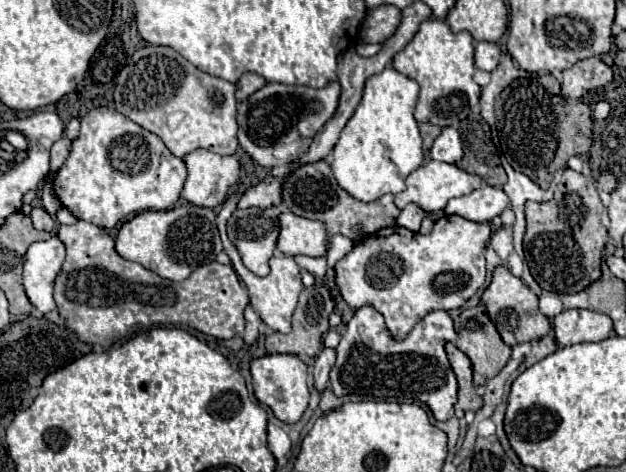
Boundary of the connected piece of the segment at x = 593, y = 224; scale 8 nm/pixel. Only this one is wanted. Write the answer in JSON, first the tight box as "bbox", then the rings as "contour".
{"bbox":[524,168,608,294],"contour":[[[564,168],[564,174],[556,186],[554,198],[546,204],[526,202],[526,234],[524,234],[524,256],[534,280],[548,292],[558,294],[576,294],[588,288],[592,282],[600,278],[600,262],[602,262],[602,248],[606,244],[608,232],[602,224],[602,202],[594,188],[594,182],[570,168]]]}

